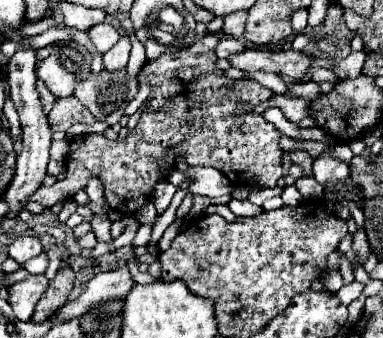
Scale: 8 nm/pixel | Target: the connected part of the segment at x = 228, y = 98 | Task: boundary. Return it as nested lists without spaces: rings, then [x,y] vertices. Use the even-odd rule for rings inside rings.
[[[204,34],[186,50],[164,52],[160,58],[146,62],[138,74],[138,82],[152,86],[150,106],[142,112],[136,130],[118,140],[108,140],[100,134],[74,136],[66,156],[66,178],[50,188],[38,188],[30,200],[50,208],[84,188],[88,176],[96,176],[104,184],[110,208],[134,214],[150,198],[154,184],[168,178],[180,156],[186,156],[190,166],[220,170],[232,184],[242,186],[250,178],[258,178],[260,186],[274,188],[282,176],[284,152],[278,146],[280,134],[274,124],[250,114],[256,104],[274,94],[256,80],[224,78],[222,70],[214,66],[218,60],[214,54],[218,40],[216,34]],[[238,102],[246,102],[250,108],[244,118],[234,120],[232,112]]]

